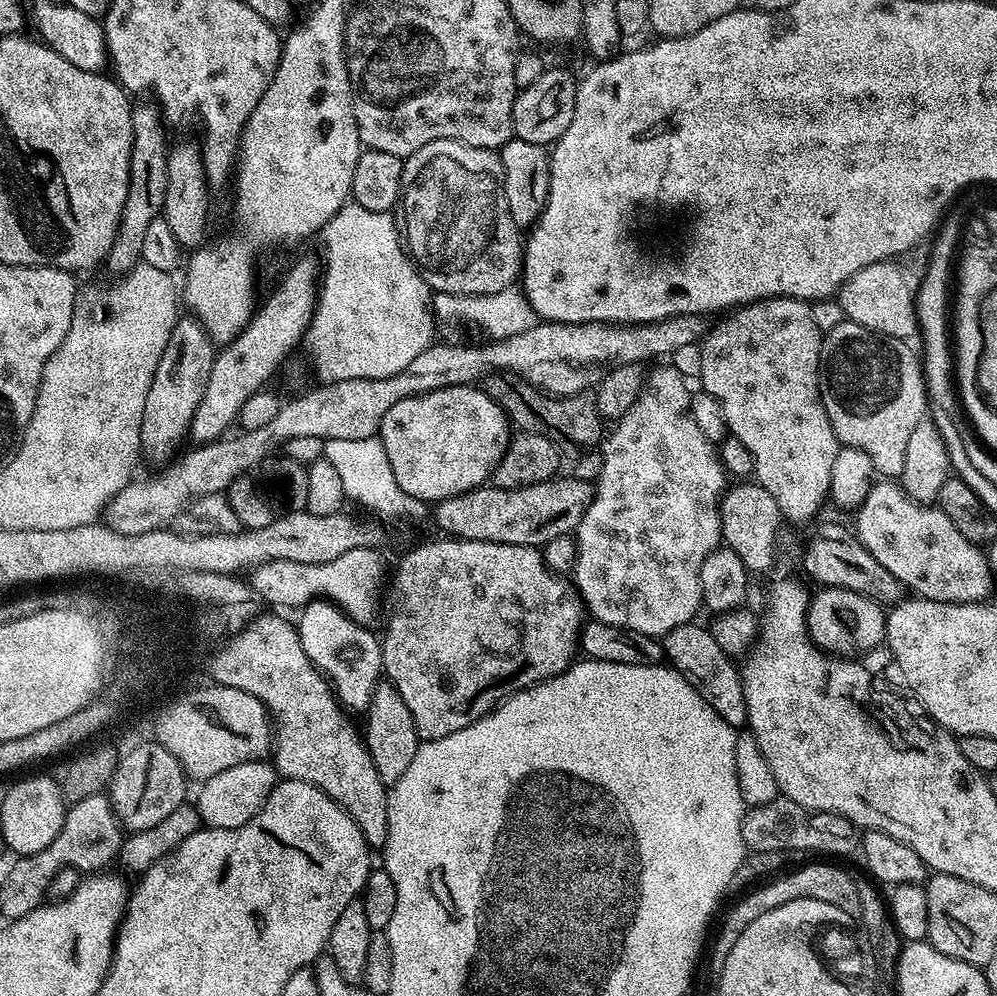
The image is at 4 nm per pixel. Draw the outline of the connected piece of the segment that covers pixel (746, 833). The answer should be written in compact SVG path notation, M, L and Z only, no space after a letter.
M777 798L765 804L751 805L745 811L742 822L742 838L748 852L774 850L787 853L788 848L796 852L833 852L836 856L844 856L851 850L852 844L844 836L831 832L828 828L819 828L812 824L813 817L807 808L798 806L798 802Z

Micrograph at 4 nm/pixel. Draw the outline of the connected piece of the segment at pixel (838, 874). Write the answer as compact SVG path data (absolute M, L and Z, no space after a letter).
M839 863L804 864L801 868L794 869L793 872L786 872L753 887L751 891L744 894L749 894L749 896L742 897L729 910L728 917L725 918L724 925L721 926L720 933L716 936L716 945L712 948L713 973L718 974L722 970L726 962L726 954L730 954L730 950L734 950L734 942L738 942L738 934L742 934L742 930L746 930L746 926L754 922L754 918L762 918L762 914L778 906L786 906L786 902L814 898L818 902L830 902L830 906L838 906L838 910L842 910L842 906L848 906L848 909L844 911L845 917L850 912L856 912L856 917L860 916L860 900L856 900L856 888L852 888L852 880L844 876L844 866Z

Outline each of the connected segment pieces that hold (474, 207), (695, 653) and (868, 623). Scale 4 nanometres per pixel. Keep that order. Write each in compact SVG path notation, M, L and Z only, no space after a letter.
M439 140L438 142L430 142L430 146L422 146L422 150L418 150L404 160L402 190L400 191L398 208L399 211L404 211L404 222L402 218L403 246L407 249L411 260L433 293L485 296L486 294L498 294L498 290L506 290L517 283L522 272L522 232L517 228L514 218L510 218L510 206L506 202L506 190L504 189L504 167L500 161L499 151L470 146L457 140Z
M700 622L683 624L667 632L662 638L664 655L667 663L681 672L706 698L706 702L728 725L737 730L743 729L748 722L746 710L746 694L744 693L744 679L740 676L740 668L735 664L733 657L727 656L722 647L718 646L711 636L709 629Z
M821 587L820 592L811 597L808 602L808 635L812 637L818 647L837 658L852 658L857 654L868 654L885 643L886 640L886 612L877 600L866 598L854 590Z

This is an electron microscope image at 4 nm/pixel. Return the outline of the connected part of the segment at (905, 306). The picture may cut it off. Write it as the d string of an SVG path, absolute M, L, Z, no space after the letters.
M898 260L871 263L840 288L838 301L844 312L842 314L855 324L866 326L884 336L913 339L919 331L916 300L920 277L913 272L911 265Z

